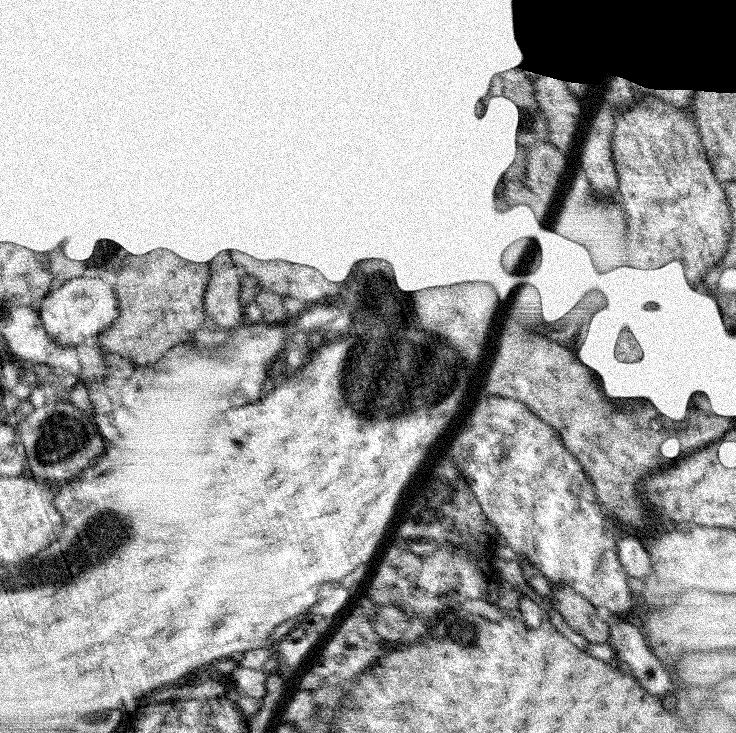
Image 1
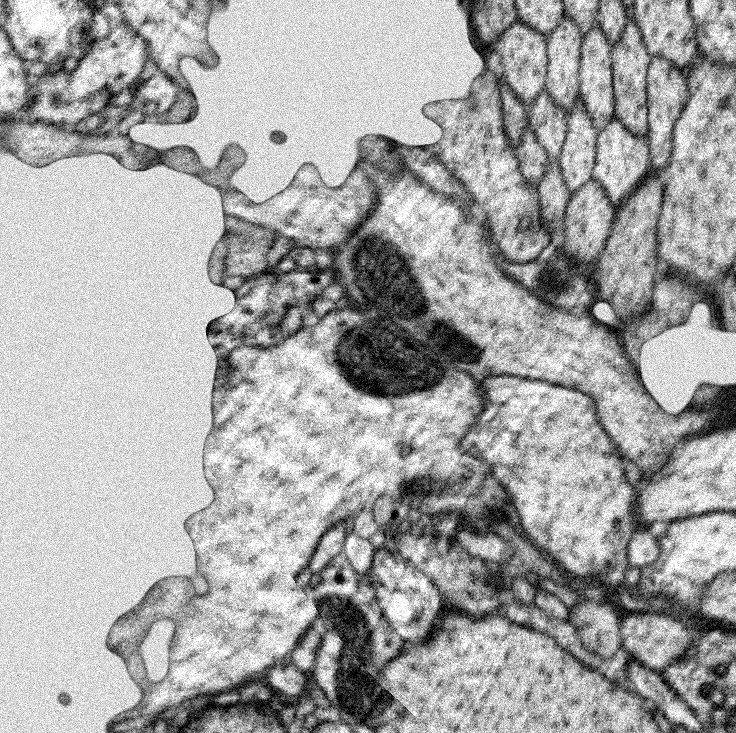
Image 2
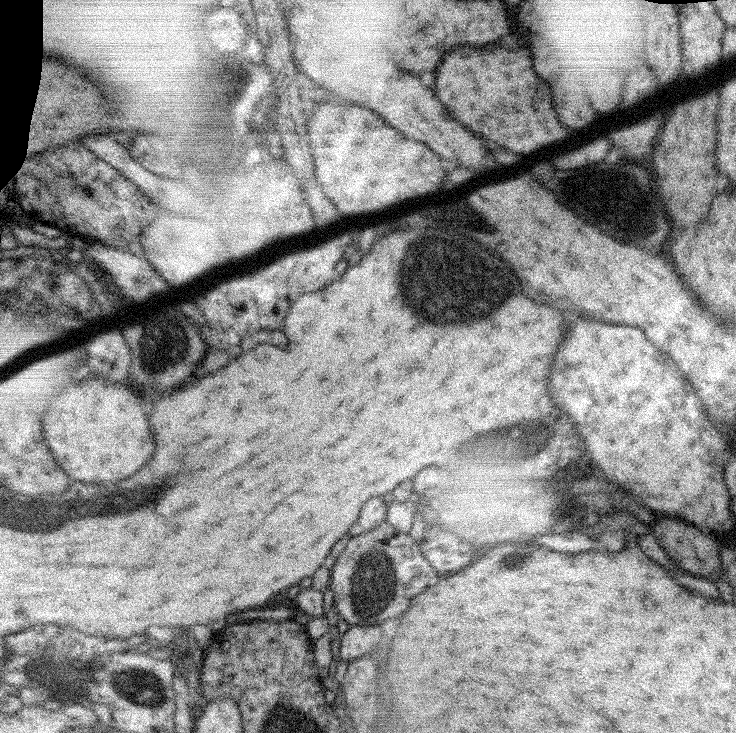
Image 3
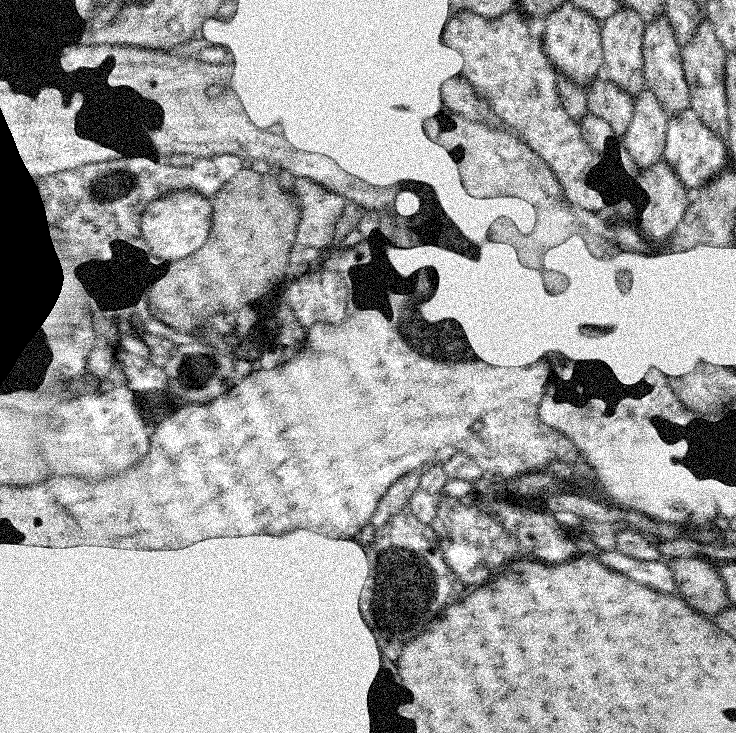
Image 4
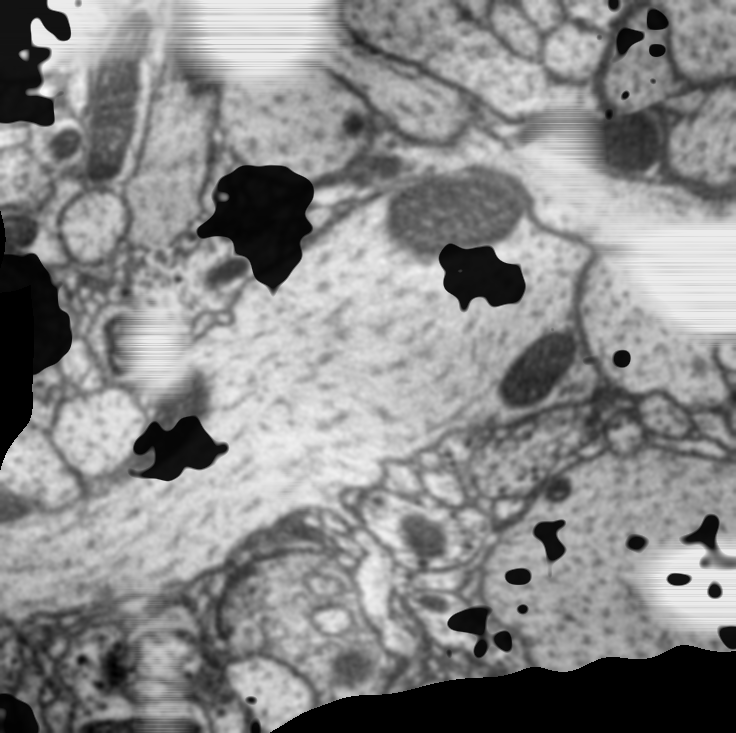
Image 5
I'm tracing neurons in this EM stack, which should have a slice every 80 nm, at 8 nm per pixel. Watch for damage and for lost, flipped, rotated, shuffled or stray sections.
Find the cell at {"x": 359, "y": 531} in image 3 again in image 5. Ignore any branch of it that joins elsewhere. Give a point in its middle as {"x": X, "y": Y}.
{"x": 407, "y": 483}

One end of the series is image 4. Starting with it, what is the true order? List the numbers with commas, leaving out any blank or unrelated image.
4, 2, 3, 1, 5

